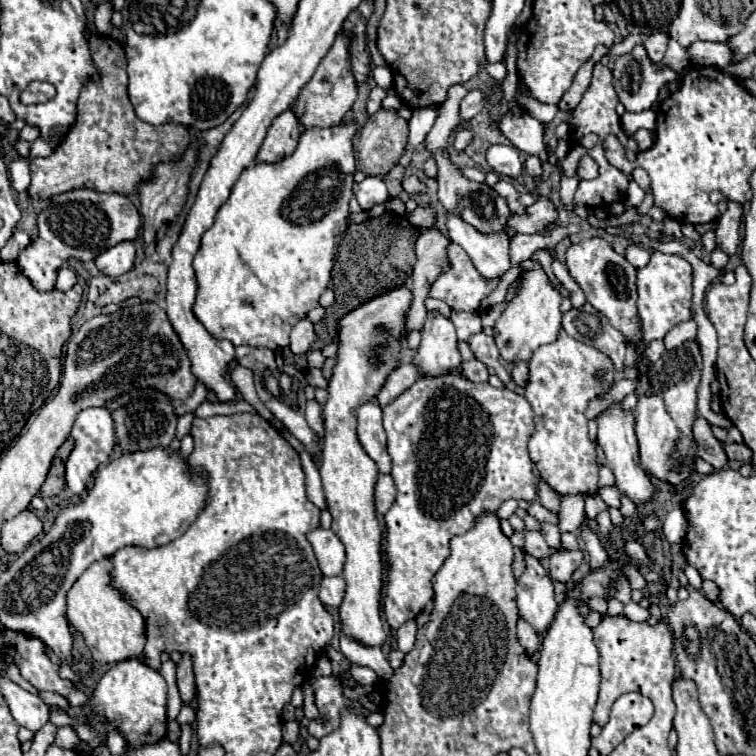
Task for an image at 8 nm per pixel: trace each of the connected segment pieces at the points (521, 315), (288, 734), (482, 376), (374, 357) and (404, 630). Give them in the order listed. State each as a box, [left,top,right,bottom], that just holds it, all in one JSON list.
[[494,260,562,362],[282,720,300,744],[460,360,488,382],[320,284,412,646],[396,620,416,652]]

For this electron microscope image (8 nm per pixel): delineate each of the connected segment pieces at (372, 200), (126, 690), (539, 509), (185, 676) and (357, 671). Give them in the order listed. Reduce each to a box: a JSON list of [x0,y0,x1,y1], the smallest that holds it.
[[356,178,388,210],[92,658,166,746],[528,502,558,524],[176,654,196,704],[350,666,378,684]]

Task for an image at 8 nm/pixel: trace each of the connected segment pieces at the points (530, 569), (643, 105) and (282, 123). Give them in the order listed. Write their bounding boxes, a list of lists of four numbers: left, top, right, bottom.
[[516,552,558,634],[614,46,676,112],[256,110,302,162]]

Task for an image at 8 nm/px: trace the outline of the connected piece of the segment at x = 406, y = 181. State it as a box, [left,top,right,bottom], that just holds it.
[402,176,426,198]

